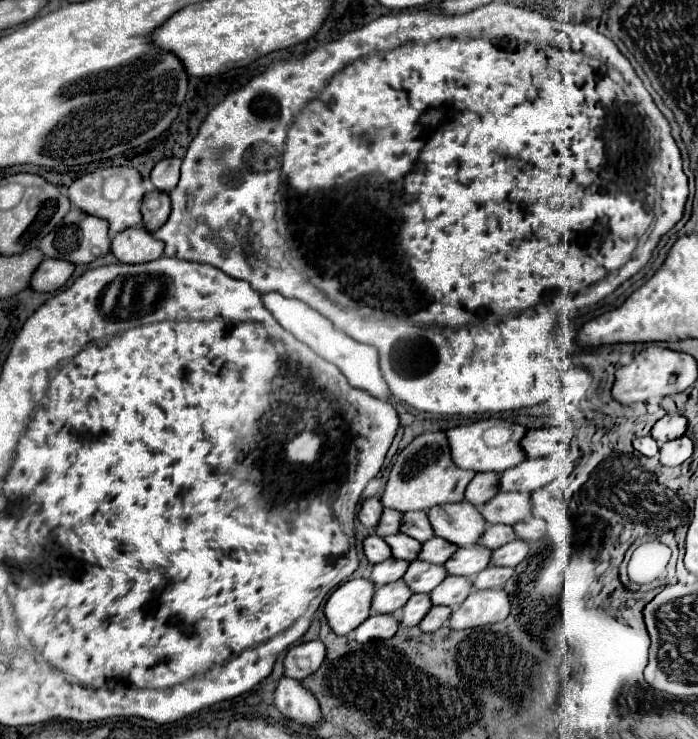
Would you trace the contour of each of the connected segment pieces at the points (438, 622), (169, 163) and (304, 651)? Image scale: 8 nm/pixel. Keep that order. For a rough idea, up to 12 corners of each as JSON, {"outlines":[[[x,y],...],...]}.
{"outlines":[[[431,607],[419,623],[425,633],[437,631],[451,615],[449,607]],[[163,159],[149,175],[155,191],[179,181],[179,159]],[[321,641],[293,645],[283,675],[301,681],[325,659]]]}

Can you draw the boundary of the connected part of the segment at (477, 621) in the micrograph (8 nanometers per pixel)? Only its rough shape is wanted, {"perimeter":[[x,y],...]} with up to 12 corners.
{"perimeter":[[503,589],[473,591],[451,615],[451,629],[499,623],[509,615]]}

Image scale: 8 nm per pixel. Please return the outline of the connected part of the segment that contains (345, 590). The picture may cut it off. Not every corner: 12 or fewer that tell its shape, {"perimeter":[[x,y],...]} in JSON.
{"perimeter":[[351,579],[331,593],[325,617],[347,635],[369,617],[369,579]]}

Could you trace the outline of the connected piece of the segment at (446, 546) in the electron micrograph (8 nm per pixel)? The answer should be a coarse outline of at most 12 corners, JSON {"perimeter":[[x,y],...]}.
{"perimeter":[[431,537],[423,543],[417,559],[443,565],[455,545]]}

